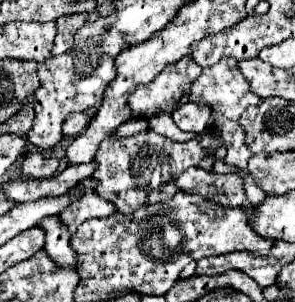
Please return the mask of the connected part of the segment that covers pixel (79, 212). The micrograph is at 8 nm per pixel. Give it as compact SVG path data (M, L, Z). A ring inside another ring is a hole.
M84 193L84 197L80 197L80 201L74 201L72 205L68 205L68 209L64 209L64 213L60 213L60 219L74 233L84 221L88 221L92 217L108 217L114 211L116 211L116 207L110 201L98 197L96 193Z

